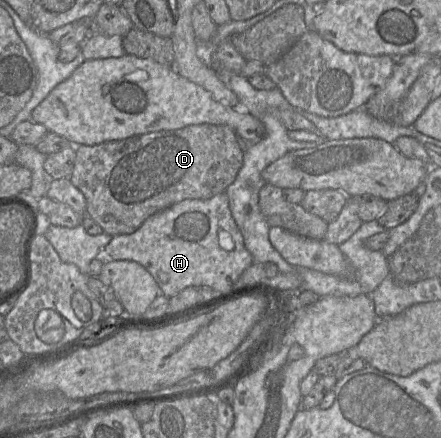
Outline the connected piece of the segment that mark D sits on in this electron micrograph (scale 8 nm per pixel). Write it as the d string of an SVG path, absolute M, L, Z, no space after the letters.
M199 124L171 131L156 131L124 140L98 145L78 145L72 184L86 199L86 216L112 236L135 232L146 219L187 199L210 199L226 191L243 164L242 151L235 132L227 125Z

